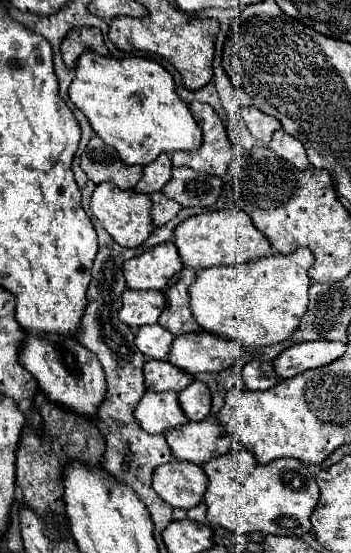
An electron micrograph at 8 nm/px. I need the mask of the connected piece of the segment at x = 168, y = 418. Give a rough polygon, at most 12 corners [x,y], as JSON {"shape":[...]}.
{"shape":[[147,392],[135,420],[147,434],[189,422],[175,392]]}

